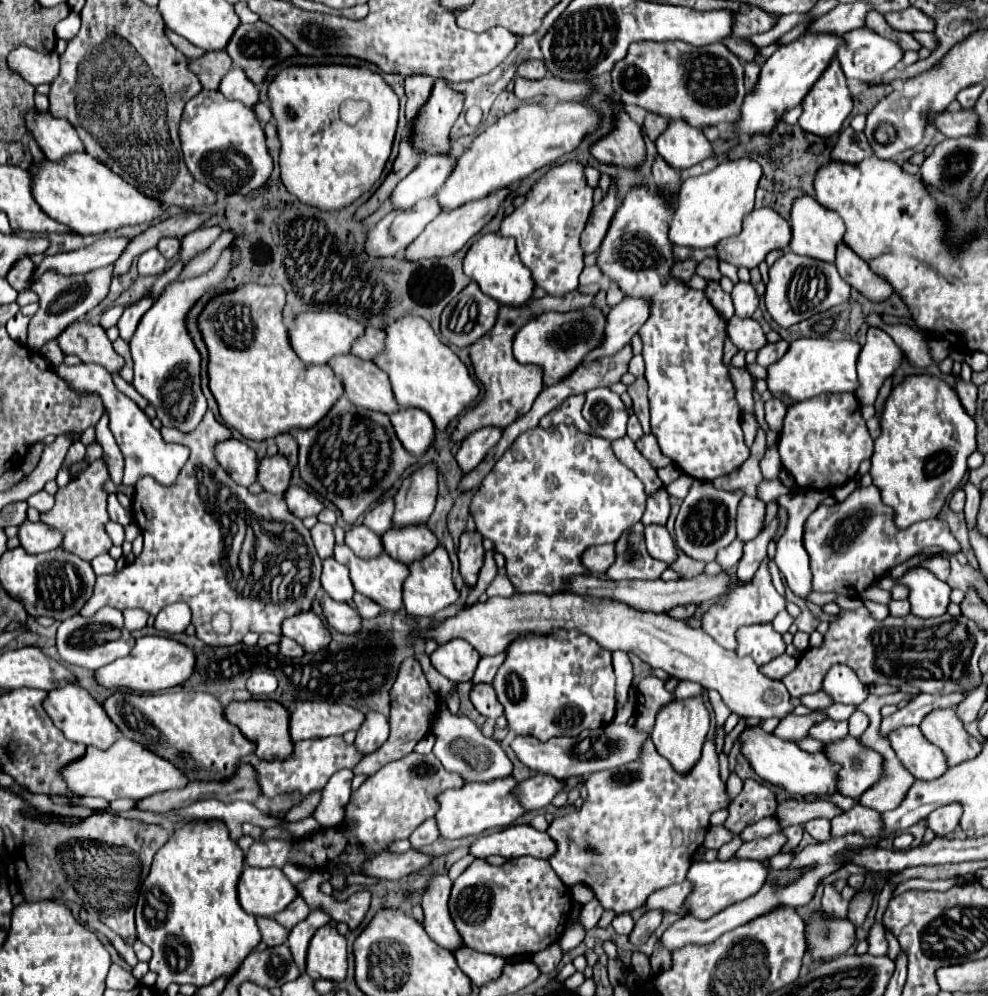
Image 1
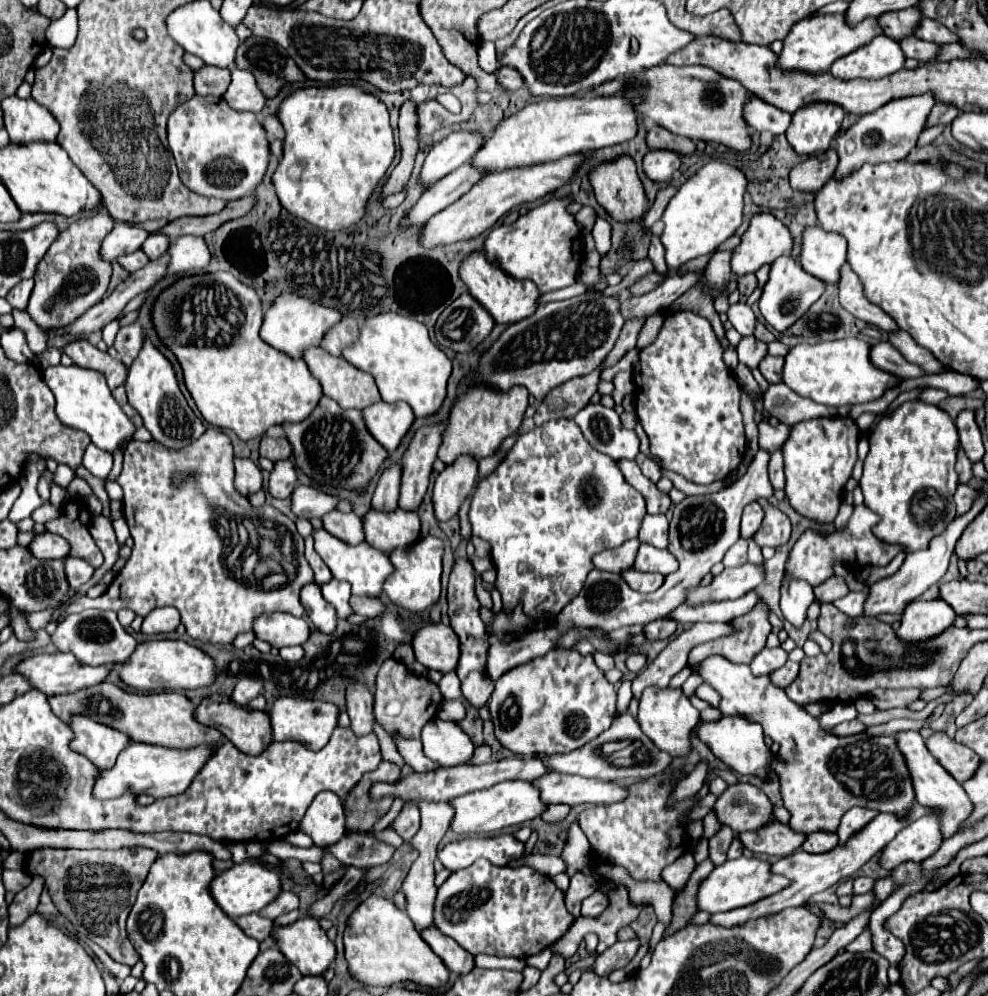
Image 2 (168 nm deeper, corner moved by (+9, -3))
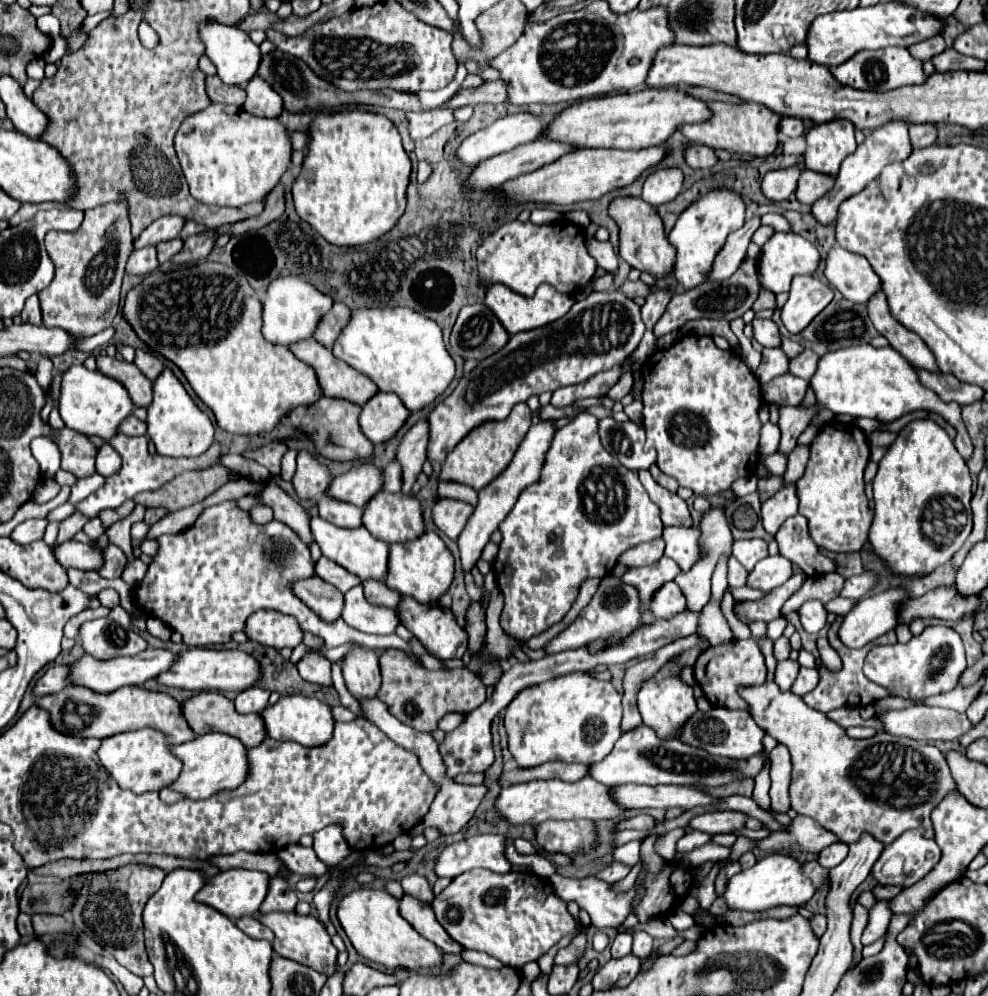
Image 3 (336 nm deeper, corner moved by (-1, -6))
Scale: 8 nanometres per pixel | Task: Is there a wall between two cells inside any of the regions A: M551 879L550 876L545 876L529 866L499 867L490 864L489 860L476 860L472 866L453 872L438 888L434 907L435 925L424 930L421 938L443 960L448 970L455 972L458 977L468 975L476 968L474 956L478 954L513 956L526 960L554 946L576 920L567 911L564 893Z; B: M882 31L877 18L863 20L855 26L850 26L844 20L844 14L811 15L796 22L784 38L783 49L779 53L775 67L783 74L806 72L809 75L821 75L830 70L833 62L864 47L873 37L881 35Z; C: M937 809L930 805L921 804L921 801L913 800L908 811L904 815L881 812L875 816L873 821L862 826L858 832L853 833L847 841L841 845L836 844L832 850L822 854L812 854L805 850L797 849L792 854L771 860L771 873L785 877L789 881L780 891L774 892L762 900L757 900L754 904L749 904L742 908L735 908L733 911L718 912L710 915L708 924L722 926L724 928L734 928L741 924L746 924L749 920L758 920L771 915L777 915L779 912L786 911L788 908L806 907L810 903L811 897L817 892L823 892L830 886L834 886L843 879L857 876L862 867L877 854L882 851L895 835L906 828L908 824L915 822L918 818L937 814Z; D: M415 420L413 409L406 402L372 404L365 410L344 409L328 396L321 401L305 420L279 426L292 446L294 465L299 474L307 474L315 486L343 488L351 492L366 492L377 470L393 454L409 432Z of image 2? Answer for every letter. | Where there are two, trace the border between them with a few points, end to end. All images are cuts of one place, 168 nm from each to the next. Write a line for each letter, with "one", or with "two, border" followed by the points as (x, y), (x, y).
A: two, border (434, 927), (454, 939), (473, 956)
B: one
C: one
D: two, border (362, 410), (361, 414), (367, 429), (389, 453)

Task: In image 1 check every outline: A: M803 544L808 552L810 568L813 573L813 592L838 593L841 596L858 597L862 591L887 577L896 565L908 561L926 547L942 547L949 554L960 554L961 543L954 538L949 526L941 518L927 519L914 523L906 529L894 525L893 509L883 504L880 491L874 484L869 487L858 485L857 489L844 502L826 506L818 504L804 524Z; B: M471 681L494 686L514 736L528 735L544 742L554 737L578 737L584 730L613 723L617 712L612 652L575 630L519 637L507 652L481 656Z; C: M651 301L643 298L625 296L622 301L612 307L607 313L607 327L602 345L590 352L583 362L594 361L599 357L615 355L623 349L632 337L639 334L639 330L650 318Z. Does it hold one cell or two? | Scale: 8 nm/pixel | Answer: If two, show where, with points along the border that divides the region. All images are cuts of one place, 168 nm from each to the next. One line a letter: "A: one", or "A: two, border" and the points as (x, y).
A: one
B: two, border (507, 652), (497, 668), (492, 683)
C: one

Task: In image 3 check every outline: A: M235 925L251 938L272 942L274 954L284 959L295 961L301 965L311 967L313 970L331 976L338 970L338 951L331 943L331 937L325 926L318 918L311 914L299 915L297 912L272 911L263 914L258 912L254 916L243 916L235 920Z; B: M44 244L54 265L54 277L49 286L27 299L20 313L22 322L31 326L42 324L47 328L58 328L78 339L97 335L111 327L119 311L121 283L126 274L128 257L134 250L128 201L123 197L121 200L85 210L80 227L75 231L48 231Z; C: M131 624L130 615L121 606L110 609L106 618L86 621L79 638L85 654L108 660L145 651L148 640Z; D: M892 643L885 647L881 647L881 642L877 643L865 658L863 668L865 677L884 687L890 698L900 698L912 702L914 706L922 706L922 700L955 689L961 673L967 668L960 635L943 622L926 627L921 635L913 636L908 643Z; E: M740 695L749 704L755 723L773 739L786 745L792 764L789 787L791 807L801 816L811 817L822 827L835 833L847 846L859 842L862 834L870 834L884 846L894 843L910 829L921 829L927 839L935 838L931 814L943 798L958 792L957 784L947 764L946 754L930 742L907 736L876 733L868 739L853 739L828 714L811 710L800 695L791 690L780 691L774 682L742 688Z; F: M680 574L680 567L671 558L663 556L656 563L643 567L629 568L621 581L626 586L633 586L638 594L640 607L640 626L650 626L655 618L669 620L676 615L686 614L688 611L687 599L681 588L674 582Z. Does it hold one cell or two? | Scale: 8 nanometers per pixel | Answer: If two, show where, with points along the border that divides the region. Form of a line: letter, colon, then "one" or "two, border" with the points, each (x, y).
A: two, border (253, 916), (272, 932), (273, 941)
B: two, border (38, 294), (40, 309), (42, 323)
C: one
D: one
E: one
F: two, border (673, 582), (667, 582), (652, 596), (650, 610), (655, 617)

